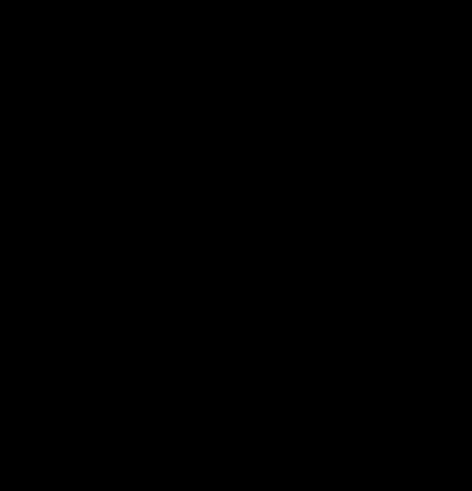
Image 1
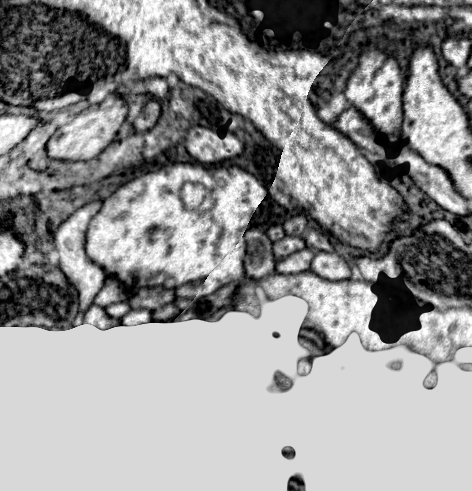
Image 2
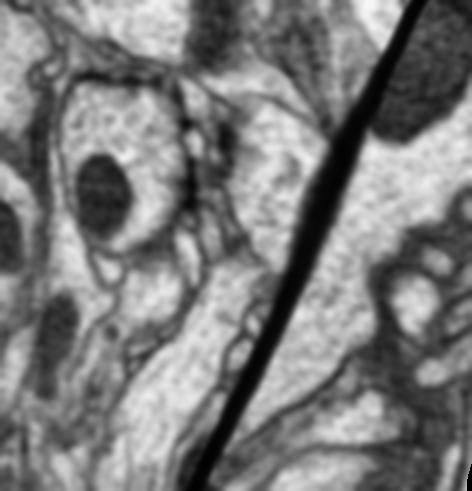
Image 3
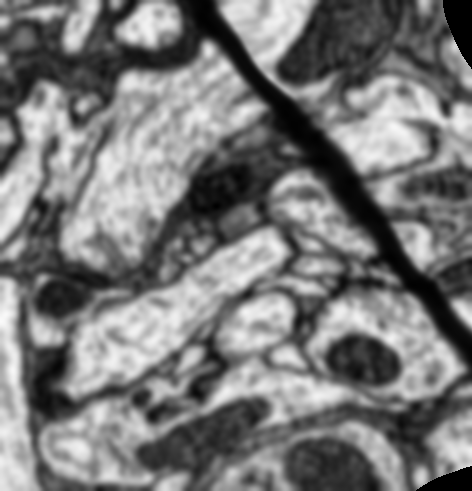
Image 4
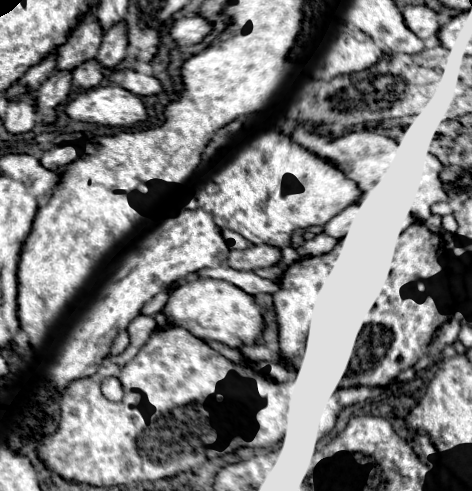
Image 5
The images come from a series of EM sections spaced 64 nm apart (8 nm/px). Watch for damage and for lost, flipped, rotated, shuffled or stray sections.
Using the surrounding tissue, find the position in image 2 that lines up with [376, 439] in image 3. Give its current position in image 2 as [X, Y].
[395, 85]

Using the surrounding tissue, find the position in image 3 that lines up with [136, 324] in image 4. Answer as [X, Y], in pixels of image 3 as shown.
[181, 393]

